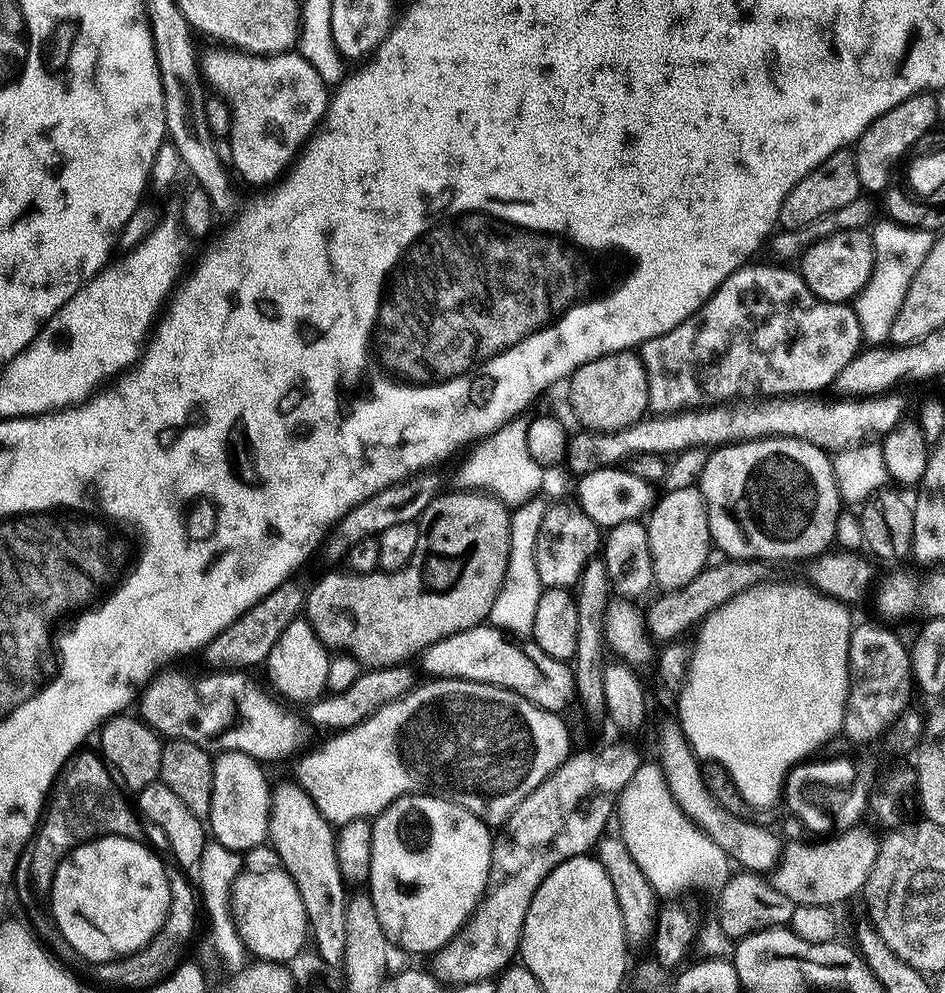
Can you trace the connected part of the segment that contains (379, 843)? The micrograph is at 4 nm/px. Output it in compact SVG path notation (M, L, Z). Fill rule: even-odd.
M440 794L399 796L371 823L373 838L366 888L372 893L382 930L395 947L397 944L408 952L439 952L459 935L488 890L494 843L493 833L488 833L489 825L462 805L443 800Z

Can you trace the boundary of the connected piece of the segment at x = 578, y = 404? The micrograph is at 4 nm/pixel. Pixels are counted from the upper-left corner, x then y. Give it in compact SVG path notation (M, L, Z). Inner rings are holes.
M635 351L611 352L602 358L594 358L594 362L586 362L578 371L573 372L568 387L567 403L572 404L572 412L580 423L581 429L590 432L617 432L629 428L645 419L648 407L648 379L646 366Z

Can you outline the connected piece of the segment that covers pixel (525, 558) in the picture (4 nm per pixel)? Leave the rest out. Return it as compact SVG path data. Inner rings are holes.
M540 498L528 500L511 513L512 529L510 530L508 575L504 577L487 619L487 623L491 627L499 628L501 632L511 634L516 638L521 638L520 636L531 637L534 613L538 611L538 598L542 591L542 585L538 578L538 566L536 565L538 530L542 526L542 518L546 511L546 504L543 504L541 500Z

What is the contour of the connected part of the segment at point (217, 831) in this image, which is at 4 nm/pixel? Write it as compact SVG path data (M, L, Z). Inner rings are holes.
M222 752L213 759L214 790L207 823L215 843L227 849L250 852L269 839L268 819L272 816L272 792L264 777L261 761L241 752Z

